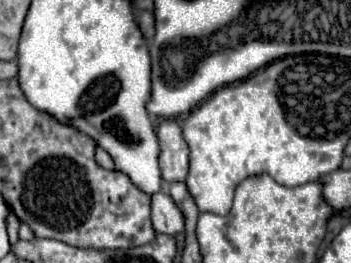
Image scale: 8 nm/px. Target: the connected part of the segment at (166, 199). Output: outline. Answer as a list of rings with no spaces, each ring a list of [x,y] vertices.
[[[155,192],[151,196],[151,222],[157,234],[173,236],[173,234],[183,232],[185,228],[183,214],[167,192]]]

